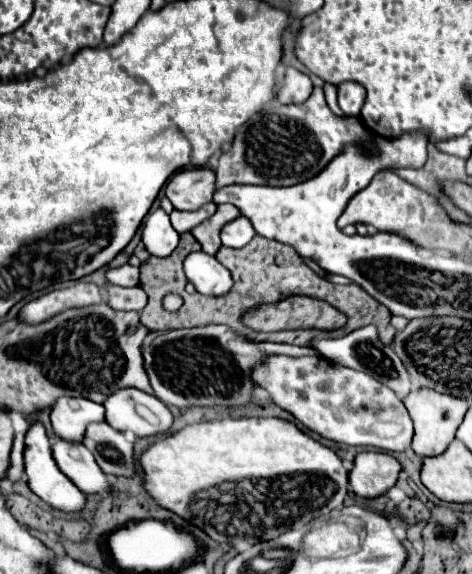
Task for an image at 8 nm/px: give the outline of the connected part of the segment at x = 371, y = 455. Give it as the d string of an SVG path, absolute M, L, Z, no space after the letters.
M361 452L349 472L349 484L361 498L377 498L395 486L401 464L385 452Z

